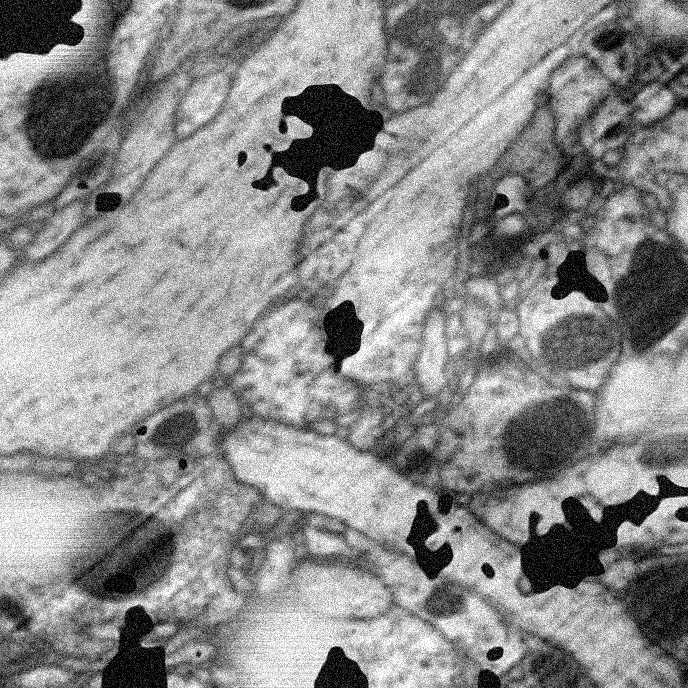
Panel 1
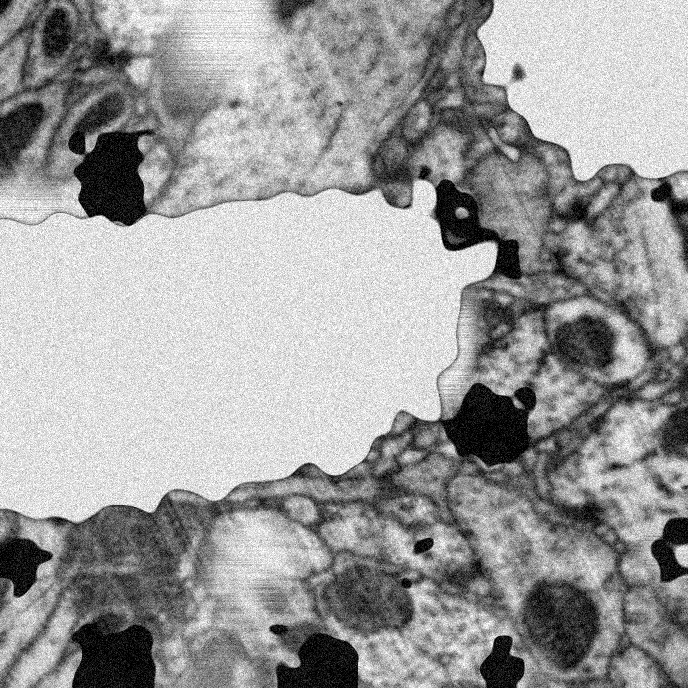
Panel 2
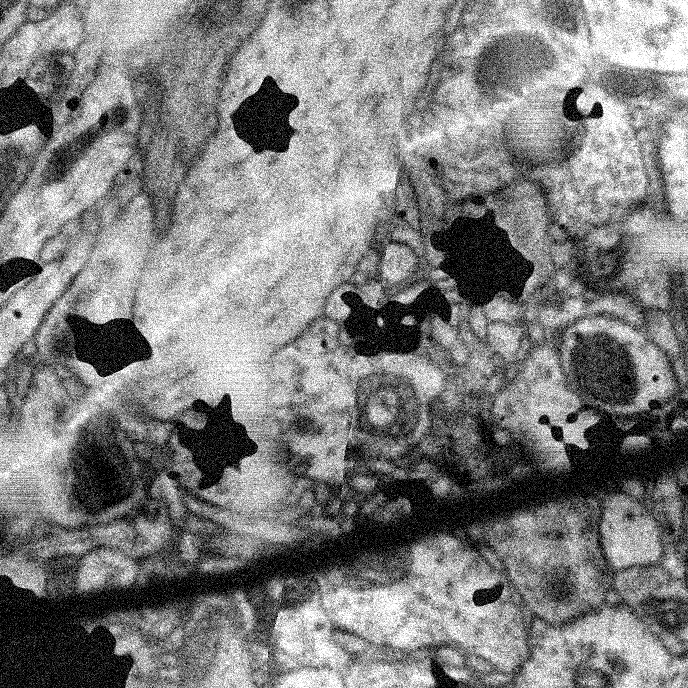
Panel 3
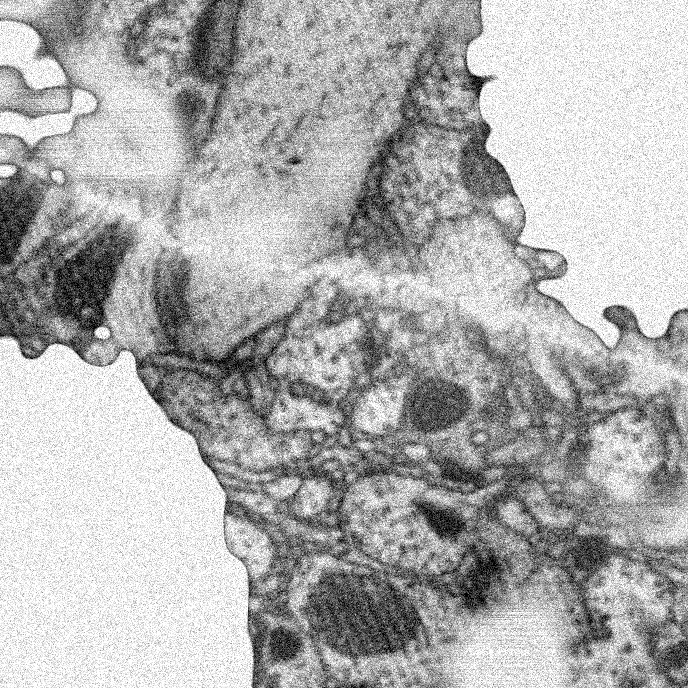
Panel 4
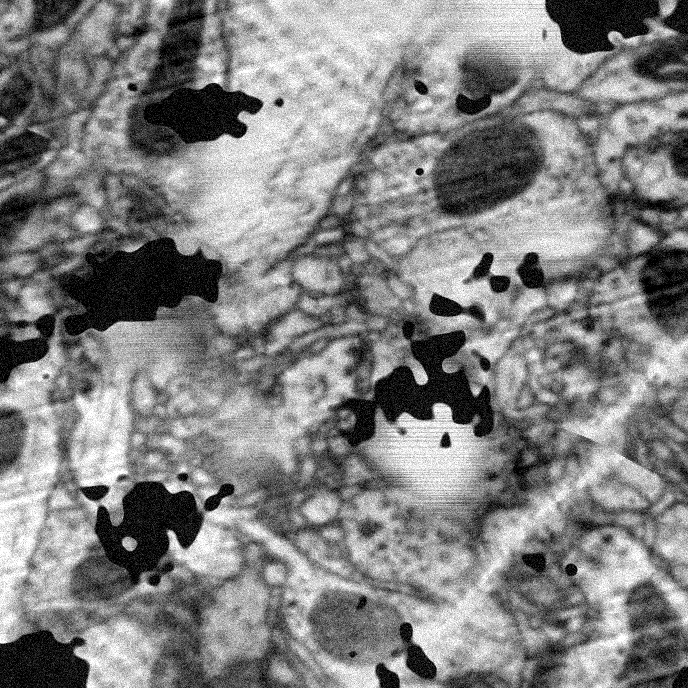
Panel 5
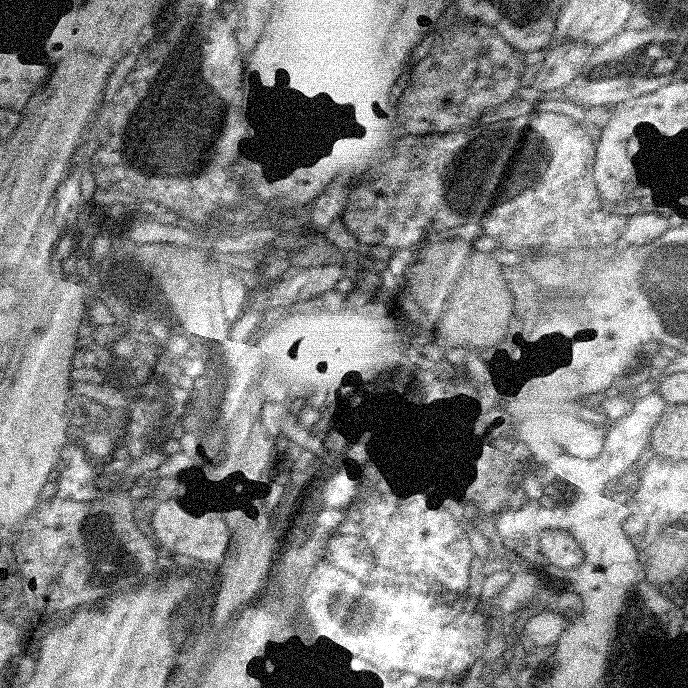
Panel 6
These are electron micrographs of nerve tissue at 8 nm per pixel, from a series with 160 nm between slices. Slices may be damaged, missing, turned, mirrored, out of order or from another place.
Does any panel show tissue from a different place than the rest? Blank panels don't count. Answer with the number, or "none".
none

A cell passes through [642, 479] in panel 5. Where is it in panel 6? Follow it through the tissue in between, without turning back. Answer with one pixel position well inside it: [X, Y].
[580, 439]

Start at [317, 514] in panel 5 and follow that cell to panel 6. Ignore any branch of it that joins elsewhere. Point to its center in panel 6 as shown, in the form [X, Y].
[341, 492]

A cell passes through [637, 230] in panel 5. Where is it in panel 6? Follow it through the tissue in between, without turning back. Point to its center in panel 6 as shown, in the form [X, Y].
[643, 229]

